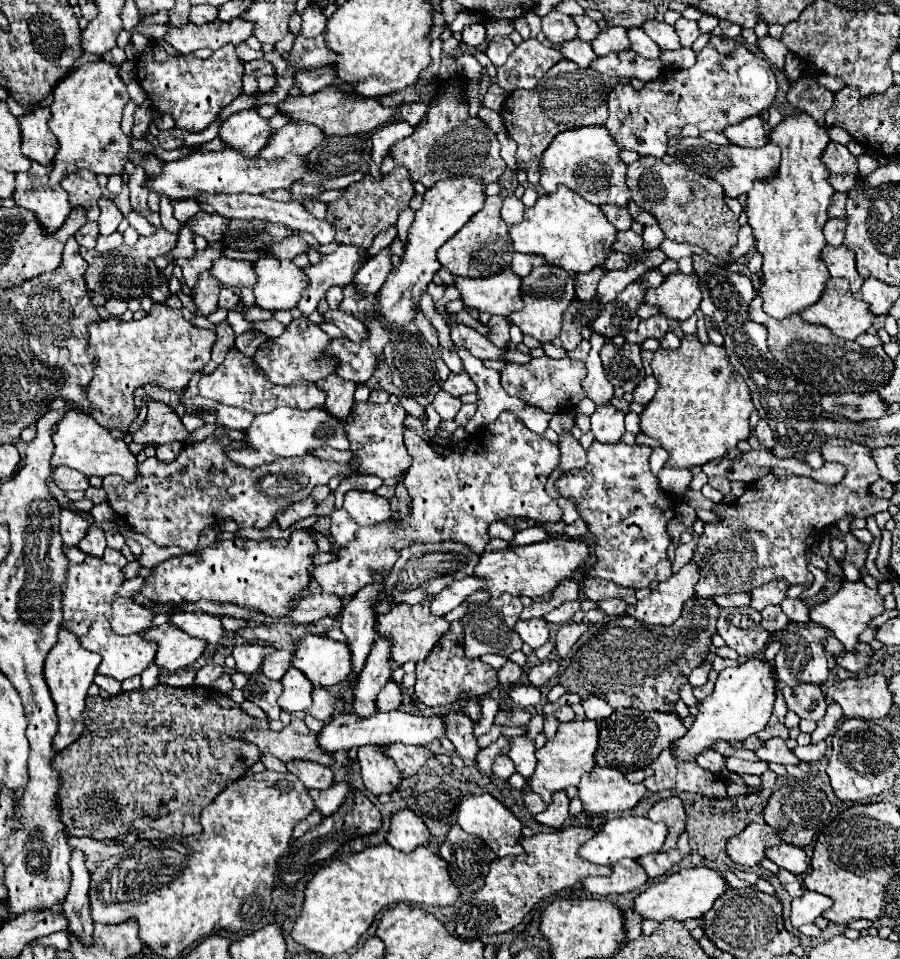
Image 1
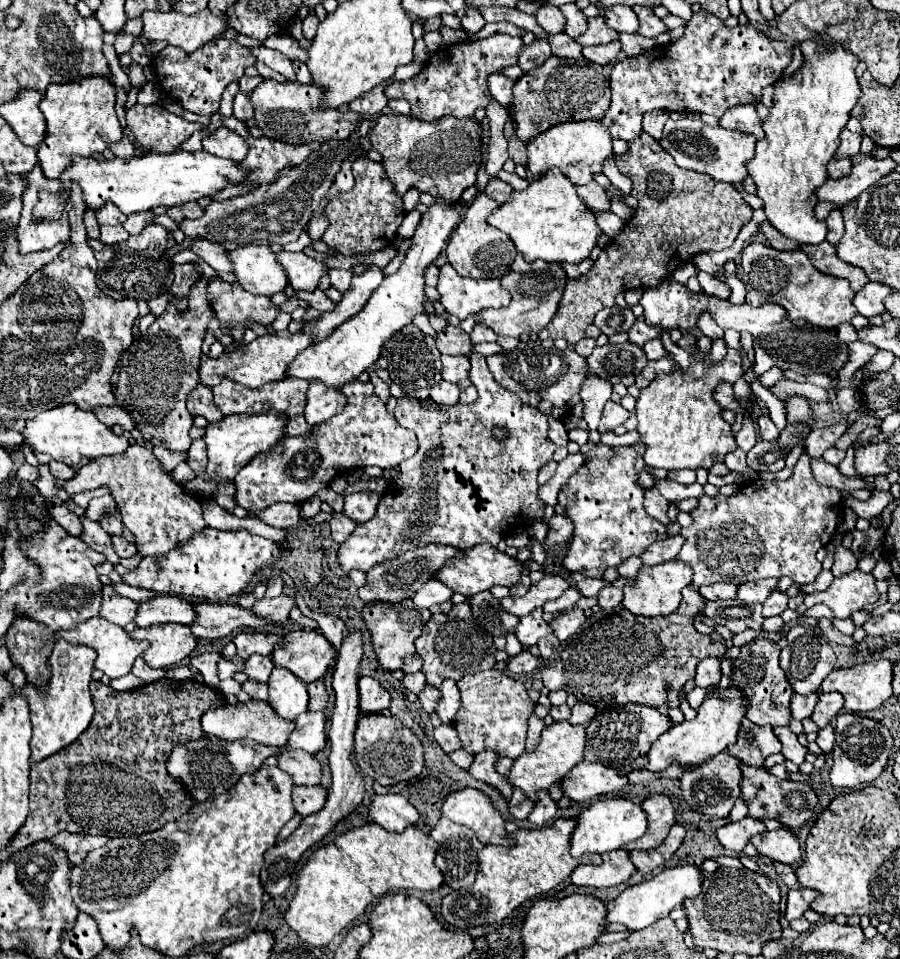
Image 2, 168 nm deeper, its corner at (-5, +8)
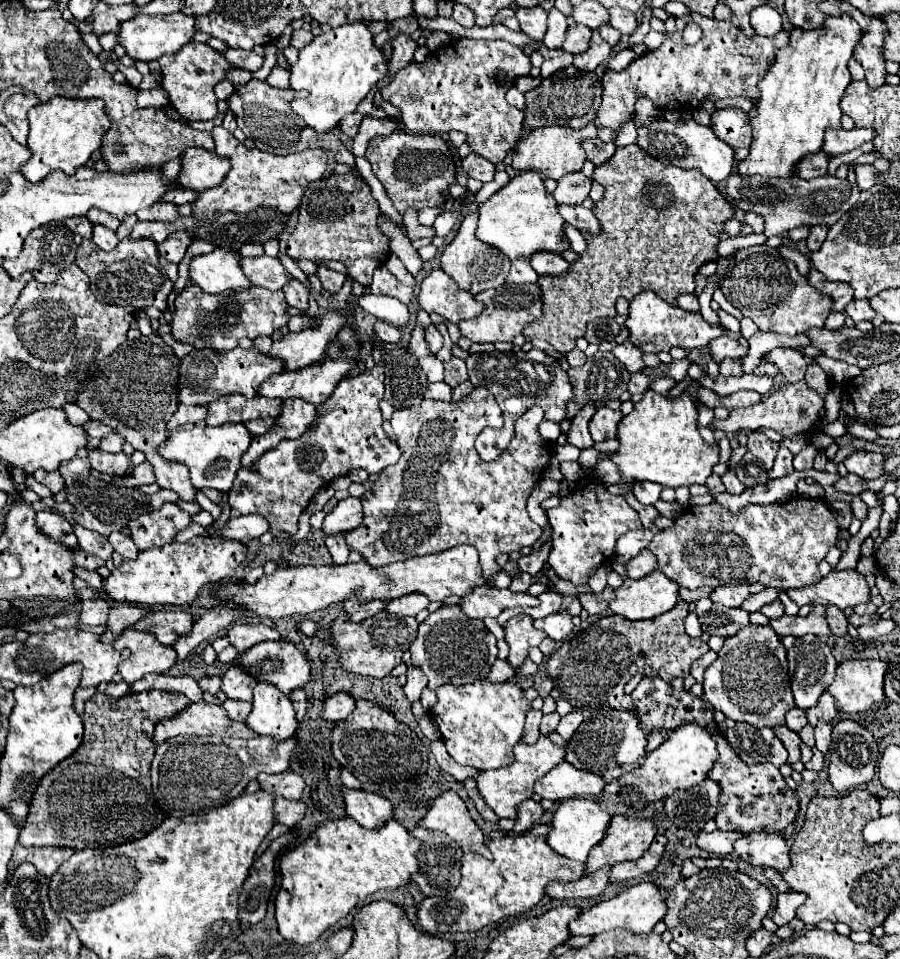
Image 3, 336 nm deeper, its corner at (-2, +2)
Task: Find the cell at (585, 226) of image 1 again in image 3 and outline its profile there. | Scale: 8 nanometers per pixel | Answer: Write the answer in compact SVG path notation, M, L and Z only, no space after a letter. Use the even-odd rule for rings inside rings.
M528 170L510 180L508 186L498 190L478 208L478 228L476 236L490 246L502 250L510 260L530 260L538 252L562 254L570 250L570 240L564 232L564 218L558 212L558 204L552 194L546 192L544 180L534 170Z

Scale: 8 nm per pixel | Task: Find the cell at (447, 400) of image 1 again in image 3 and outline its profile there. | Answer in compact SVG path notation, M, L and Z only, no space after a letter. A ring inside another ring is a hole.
M446 382L428 384L428 390L424 392L424 398L428 398L428 400L442 400L442 402L450 402L450 400L452 400L452 388L450 388Z

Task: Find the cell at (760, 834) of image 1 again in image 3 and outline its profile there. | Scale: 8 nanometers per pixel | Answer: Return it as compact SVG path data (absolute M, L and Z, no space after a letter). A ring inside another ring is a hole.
M700 832L696 844L698 848L710 852L710 854L716 854L716 856L730 856L734 852L734 842L742 836L742 832Z

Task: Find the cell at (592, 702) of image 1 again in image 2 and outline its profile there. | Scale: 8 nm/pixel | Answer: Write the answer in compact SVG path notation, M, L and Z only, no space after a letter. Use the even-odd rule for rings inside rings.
M577 702L573 708L571 708L571 716L569 716L569 724L577 726L577 724L589 724L589 720L595 716L597 708L593 704L587 704L587 702Z

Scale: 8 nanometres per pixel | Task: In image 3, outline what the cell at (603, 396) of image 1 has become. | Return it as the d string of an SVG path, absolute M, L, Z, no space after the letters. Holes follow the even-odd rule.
M586 404L586 406L572 418L572 430L568 432L568 442L574 444L574 446L580 448L580 450L594 446L592 436L590 436L590 430L588 430L588 424L590 424L594 412L596 412L596 408L594 408L592 404Z

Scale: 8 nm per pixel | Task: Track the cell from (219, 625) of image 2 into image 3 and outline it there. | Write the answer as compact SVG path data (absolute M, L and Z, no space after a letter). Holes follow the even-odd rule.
M158 610L158 612L150 612L148 618L140 620L140 624L132 628L152 632L162 644L174 646L180 636L188 636L192 632L194 620L196 618L184 610Z

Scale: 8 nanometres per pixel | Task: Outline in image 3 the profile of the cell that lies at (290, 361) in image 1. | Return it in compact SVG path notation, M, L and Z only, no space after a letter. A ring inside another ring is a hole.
M234 348L228 352L214 352L214 350L192 350L188 356L182 358L180 364L180 402L182 404L210 404L212 400L238 392L246 398L256 398L260 384L276 372L284 370L284 362L274 358L258 348Z

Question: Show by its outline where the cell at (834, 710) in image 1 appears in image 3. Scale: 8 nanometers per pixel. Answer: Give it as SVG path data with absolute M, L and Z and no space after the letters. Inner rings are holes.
M824 692L820 696L820 700L818 700L816 706L812 706L812 708L806 710L808 724L812 724L812 726L816 726L818 722L832 722L836 718L836 714L838 714L838 710L834 706L834 698L828 692Z

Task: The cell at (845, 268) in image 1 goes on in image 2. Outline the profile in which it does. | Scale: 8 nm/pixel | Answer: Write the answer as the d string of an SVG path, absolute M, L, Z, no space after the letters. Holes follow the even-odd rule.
M823 240L823 244L807 244L807 248L803 248L803 252L809 256L811 264L813 264L819 272L849 280L853 292L859 292L859 290L869 282L863 270L859 270L859 268L855 268L855 266L851 266L851 264L841 262L841 260L837 258L837 254L835 254L835 246L829 244L827 240Z

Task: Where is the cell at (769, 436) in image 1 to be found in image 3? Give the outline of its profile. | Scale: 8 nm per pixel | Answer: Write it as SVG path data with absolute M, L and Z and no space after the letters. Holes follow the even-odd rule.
M750 432L746 446L756 458L760 458L764 462L766 468L772 468L776 452L778 452L778 444L776 442L766 438L762 432Z

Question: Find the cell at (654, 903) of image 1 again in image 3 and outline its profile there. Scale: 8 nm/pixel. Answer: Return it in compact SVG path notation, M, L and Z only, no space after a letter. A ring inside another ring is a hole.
M640 882L636 886L630 886L626 892L618 894L606 902L600 902L596 906L592 906L590 910L584 910L580 914L580 918L570 922L570 934L572 936L580 936L580 934L596 936L596 934L602 934L602 932L608 932L614 928L632 930L634 934L650 934L652 928L656 926L656 922L660 922L668 912L666 898L668 898L668 890L664 890L652 882Z

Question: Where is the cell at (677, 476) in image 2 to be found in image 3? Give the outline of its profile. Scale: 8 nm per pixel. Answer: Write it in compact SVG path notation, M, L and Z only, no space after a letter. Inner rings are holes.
M636 482L634 484L634 496L642 504L656 504L660 492L662 492L662 486L658 486L658 484L650 484L650 482Z

